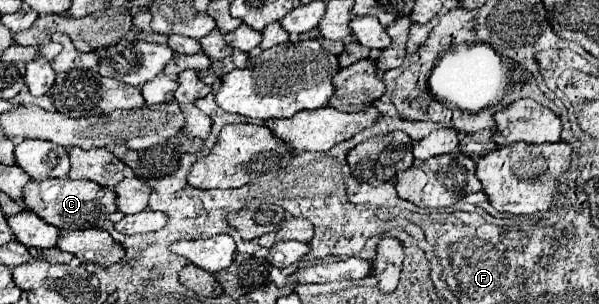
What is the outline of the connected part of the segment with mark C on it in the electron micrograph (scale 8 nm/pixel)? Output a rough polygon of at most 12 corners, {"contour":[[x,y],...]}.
{"contour":[[49,178],[23,202],[63,230],[85,230],[117,212],[113,188]]}

